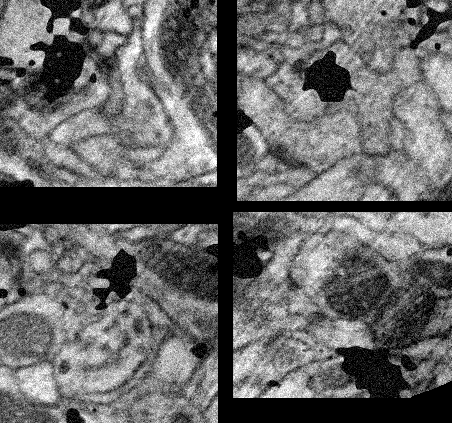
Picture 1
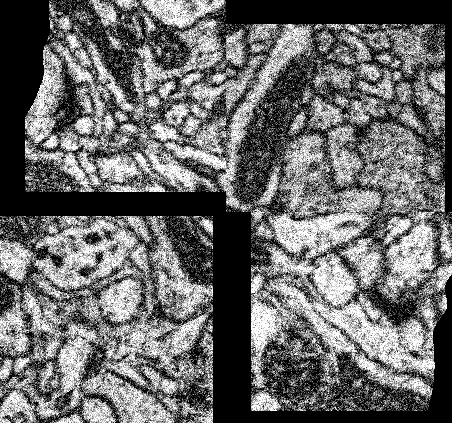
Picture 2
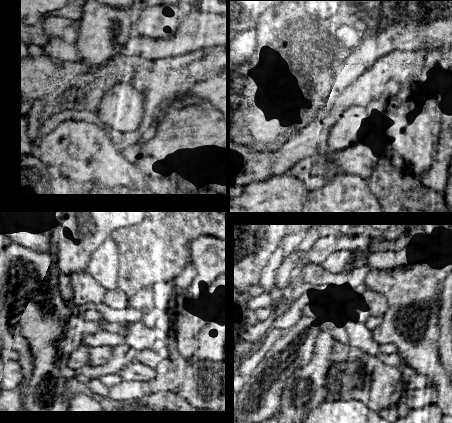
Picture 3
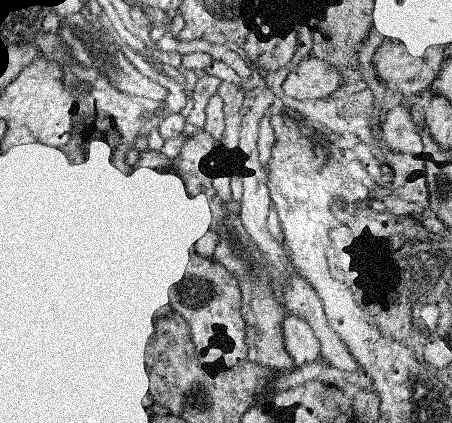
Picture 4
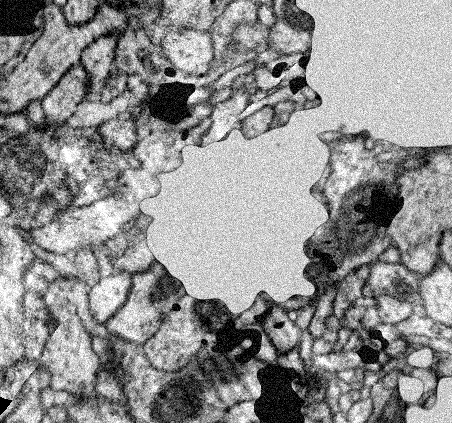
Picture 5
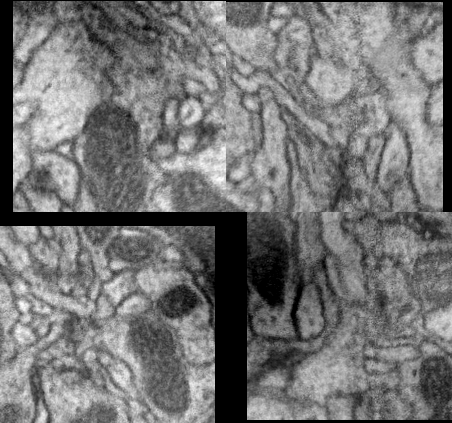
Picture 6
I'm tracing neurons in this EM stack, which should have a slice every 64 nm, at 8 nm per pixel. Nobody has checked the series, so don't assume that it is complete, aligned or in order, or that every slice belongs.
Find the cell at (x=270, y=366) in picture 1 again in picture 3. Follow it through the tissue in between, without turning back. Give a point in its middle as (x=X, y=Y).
(x=203, y=28)

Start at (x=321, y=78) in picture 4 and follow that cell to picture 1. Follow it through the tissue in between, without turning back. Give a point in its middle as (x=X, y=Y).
(x=179, y=357)

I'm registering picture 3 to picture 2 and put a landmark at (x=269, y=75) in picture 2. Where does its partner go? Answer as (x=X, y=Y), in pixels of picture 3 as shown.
(x=32, y=328)

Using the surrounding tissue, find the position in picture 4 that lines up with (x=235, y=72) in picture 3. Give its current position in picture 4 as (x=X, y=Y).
(x=380, y=206)

